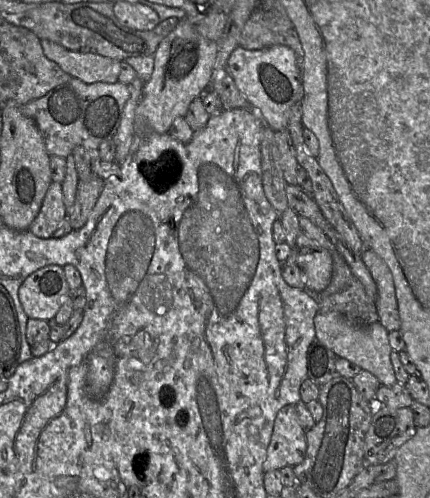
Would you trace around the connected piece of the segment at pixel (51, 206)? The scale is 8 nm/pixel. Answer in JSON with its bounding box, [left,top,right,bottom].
[28,181,67,238]

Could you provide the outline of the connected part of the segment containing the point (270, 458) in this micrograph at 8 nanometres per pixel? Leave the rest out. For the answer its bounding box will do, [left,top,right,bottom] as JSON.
[263,405,307,473]

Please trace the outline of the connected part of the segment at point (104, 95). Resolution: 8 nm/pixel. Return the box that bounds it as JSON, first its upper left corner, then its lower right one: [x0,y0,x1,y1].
[20,77,129,158]

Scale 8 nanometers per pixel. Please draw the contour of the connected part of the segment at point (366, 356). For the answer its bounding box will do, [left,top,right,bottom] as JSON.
[314,312,396,386]

